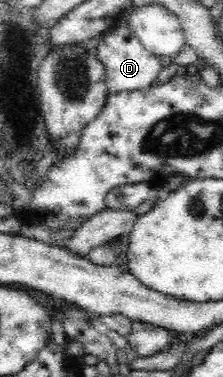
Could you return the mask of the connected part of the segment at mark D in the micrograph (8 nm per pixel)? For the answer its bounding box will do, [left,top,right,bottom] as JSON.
[96,22,160,93]

